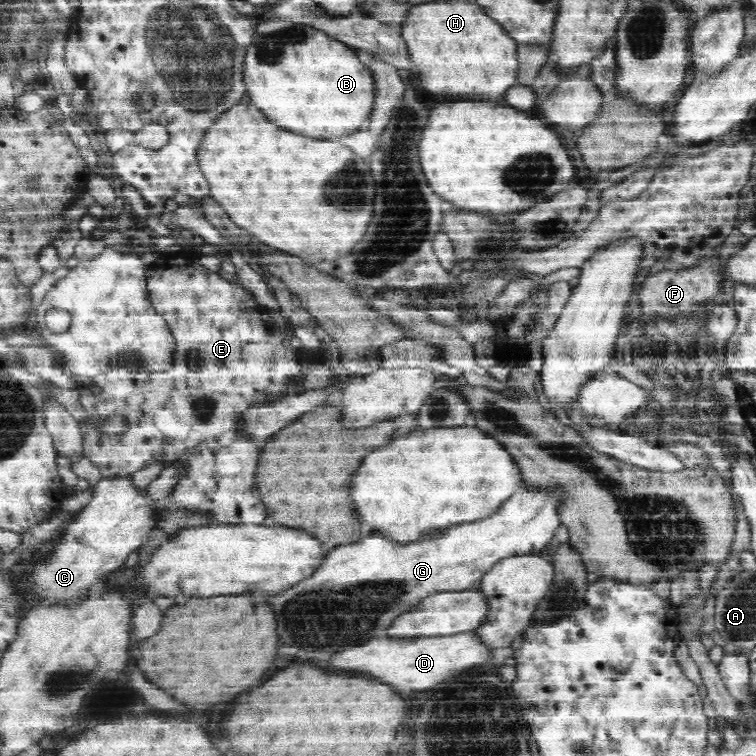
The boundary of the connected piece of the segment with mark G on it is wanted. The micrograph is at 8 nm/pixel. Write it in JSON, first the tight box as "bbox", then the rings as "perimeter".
{"bbox":[272,486,568,666],"perimeter":[[[526,486],[502,502],[500,508],[486,518],[441,529],[440,536],[434,540],[416,538],[404,544],[373,531],[369,536],[357,537],[353,542],[330,546],[325,565],[320,567],[308,582],[284,592],[282,596],[274,596],[272,600],[280,634],[280,658],[276,658],[276,666],[288,666],[288,662],[296,662],[296,658],[310,662],[330,660],[348,644],[360,646],[368,642],[372,634],[376,638],[386,636],[386,628],[401,614],[414,608],[423,598],[446,590],[464,590],[477,586],[481,578],[499,560],[528,553],[544,554],[548,543],[555,542],[554,534],[561,524],[559,514],[568,495],[567,488],[563,486]]]}

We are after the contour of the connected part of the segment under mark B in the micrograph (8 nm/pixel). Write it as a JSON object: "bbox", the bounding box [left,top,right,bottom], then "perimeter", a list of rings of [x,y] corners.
{"bbox":[243,18,380,139],"perimeter":[[[282,18],[262,20],[262,24],[255,27],[252,44],[247,46],[246,66],[243,70],[247,100],[250,96],[252,104],[262,108],[264,114],[278,126],[308,134],[310,138],[328,139],[352,134],[362,128],[375,109],[378,90],[375,74],[380,71],[373,64],[364,65],[356,49],[309,24]]]}

